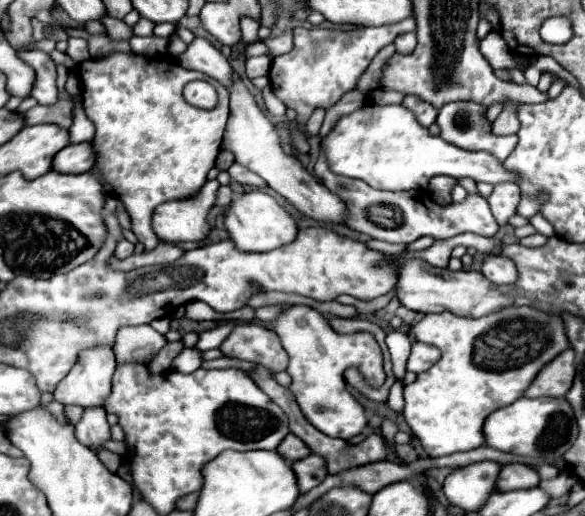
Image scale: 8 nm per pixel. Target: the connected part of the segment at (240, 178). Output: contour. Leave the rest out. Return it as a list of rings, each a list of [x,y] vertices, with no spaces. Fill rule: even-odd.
[[[233,163],[229,167],[229,175],[233,181],[237,181],[241,185],[253,185],[253,187],[261,187],[261,189],[267,187],[267,183],[263,179],[259,179],[255,173],[249,173],[245,167],[239,167],[237,163]]]

